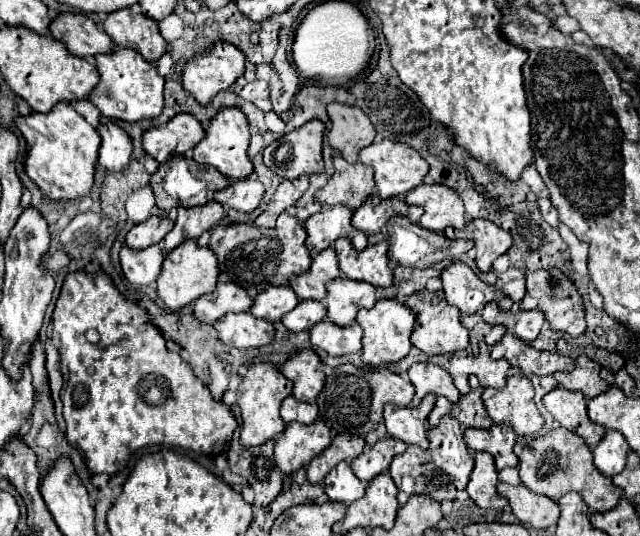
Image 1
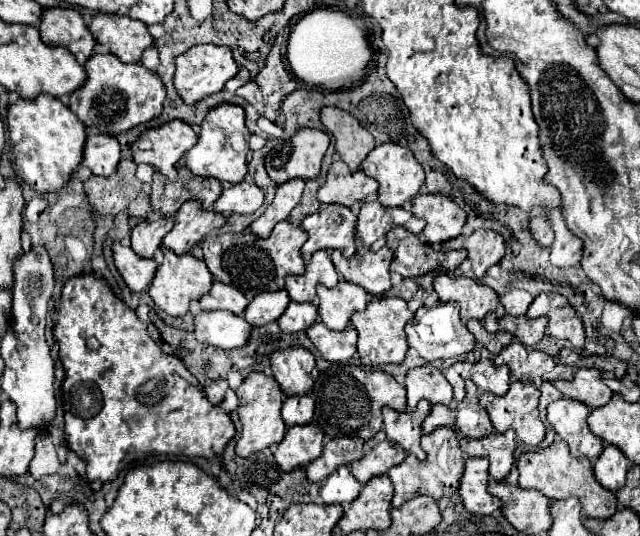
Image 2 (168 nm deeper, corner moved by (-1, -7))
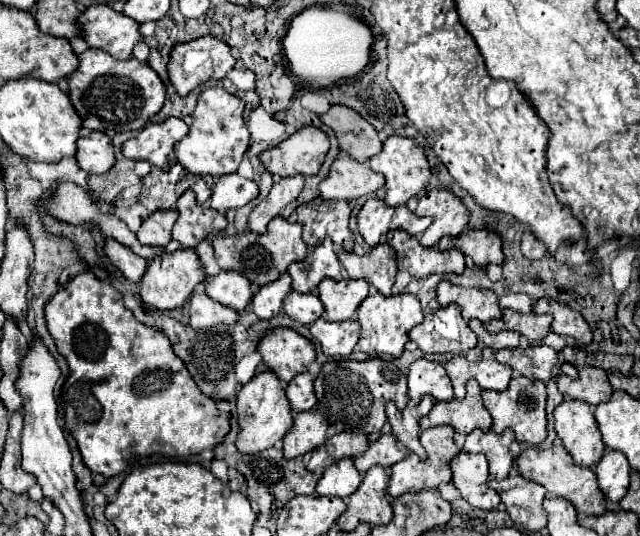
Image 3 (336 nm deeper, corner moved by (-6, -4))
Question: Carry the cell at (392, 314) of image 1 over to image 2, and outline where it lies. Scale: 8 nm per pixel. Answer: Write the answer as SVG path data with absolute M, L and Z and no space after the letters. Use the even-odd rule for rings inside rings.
M383 296L377 300L369 300L367 308L361 312L353 312L351 326L359 332L357 352L365 366L381 366L381 364L401 364L407 354L407 340L405 340L405 324L413 318L413 312L407 308L403 298Z

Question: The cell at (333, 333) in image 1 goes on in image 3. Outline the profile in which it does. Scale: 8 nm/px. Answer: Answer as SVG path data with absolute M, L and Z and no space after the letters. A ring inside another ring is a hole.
M318 319L312 325L310 333L320 341L324 355L328 355L328 357L334 357L334 355L348 357L358 343L360 323L356 323L356 321L332 323L332 321Z

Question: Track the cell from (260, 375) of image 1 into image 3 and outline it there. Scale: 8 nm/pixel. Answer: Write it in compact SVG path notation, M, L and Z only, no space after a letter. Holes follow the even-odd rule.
M272 371L258 373L246 385L242 385L236 399L236 411L238 411L238 425L240 425L236 447L238 451L248 455L272 447L292 429L292 413L290 413L290 403L286 399L286 391L280 379Z

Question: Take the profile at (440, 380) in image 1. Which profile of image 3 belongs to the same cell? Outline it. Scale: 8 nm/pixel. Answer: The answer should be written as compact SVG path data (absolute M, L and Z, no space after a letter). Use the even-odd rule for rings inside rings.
M418 359L410 365L408 395L414 403L420 403L422 395L432 395L438 401L454 399L450 377L446 375L446 369L426 359Z

